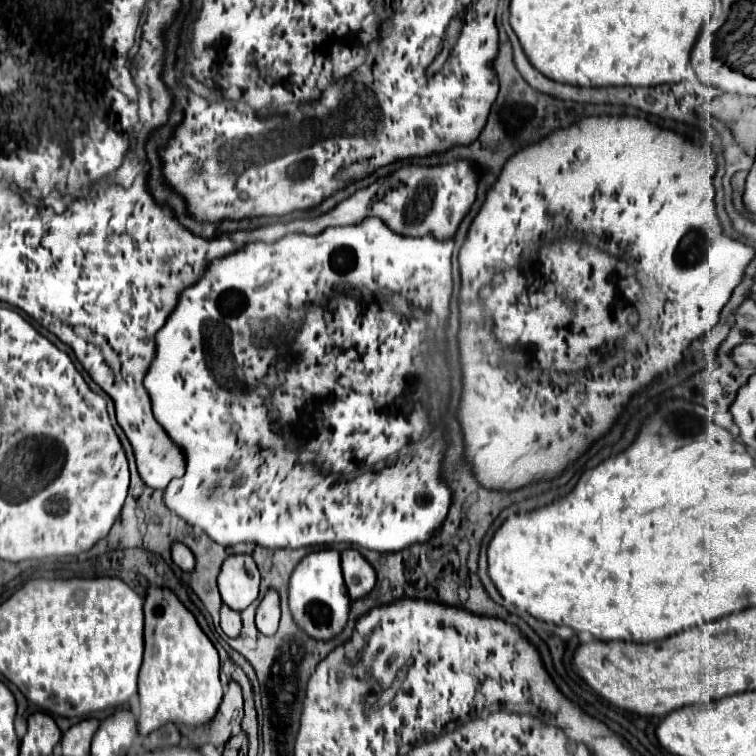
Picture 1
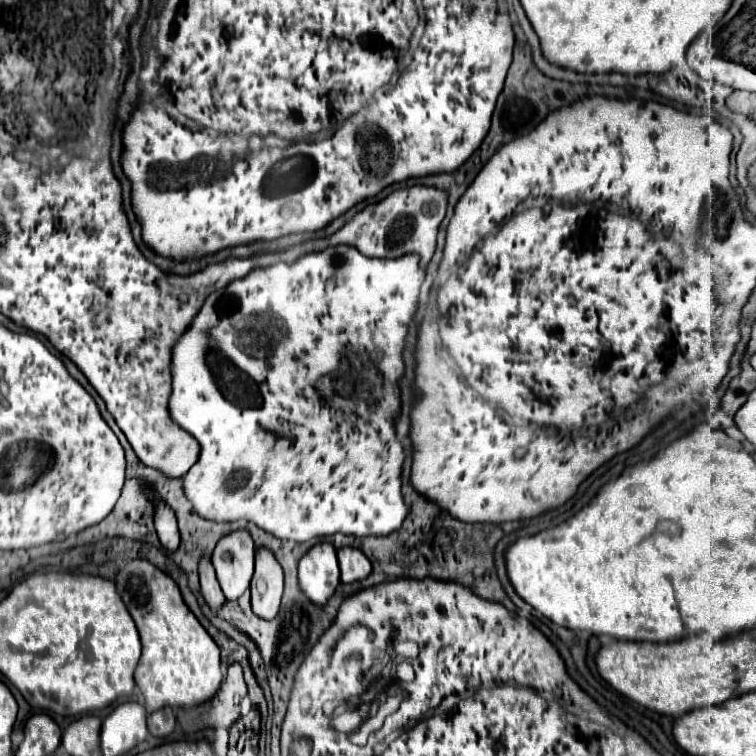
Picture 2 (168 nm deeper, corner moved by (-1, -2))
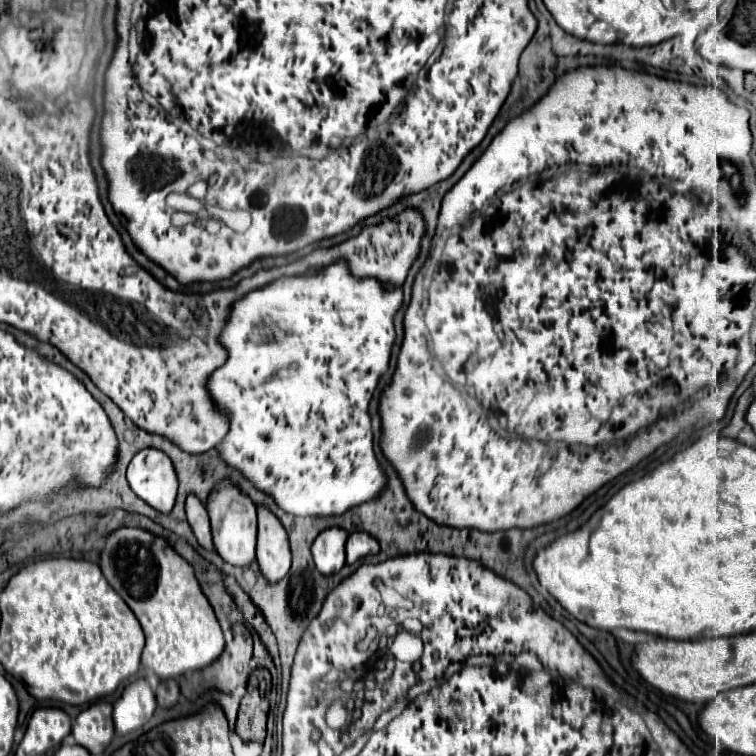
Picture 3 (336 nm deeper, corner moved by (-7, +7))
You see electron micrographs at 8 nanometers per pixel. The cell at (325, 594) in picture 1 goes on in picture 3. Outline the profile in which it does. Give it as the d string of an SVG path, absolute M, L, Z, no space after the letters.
M340 527L324 529L316 537L316 541L312 545L312 555L314 555L316 567L322 575L338 573L344 567L344 563L346 563L346 551L344 551L346 539L348 539L348 533Z

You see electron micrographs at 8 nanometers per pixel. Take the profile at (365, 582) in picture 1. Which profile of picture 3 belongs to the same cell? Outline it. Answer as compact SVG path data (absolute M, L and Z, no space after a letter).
M364 531L350 533L348 543L346 543L346 563L352 565L360 557L364 557L368 553L378 553L378 551L380 551L378 541L370 533L364 533Z

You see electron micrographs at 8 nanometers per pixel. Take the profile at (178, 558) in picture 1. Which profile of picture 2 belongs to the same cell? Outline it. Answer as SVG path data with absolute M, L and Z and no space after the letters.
M162 502L160 506L156 506L156 532L158 532L158 538L162 542L162 546L168 550L168 552L174 552L178 550L180 546L180 534L178 534L178 526L176 526L176 516L172 514L170 508L166 508Z

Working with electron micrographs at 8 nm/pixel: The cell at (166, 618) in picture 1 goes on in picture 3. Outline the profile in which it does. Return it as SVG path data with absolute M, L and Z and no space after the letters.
M120 527L106 535L106 543L100 551L98 565L110 587L126 601L126 605L130 605L130 609L142 625L142 631L146 635L146 645L142 651L144 667L154 669L154 673L160 679L176 679L188 671L204 669L220 657L226 643L214 609L200 589L200 583L194 575L194 567L184 557L180 557L166 539L140 527Z

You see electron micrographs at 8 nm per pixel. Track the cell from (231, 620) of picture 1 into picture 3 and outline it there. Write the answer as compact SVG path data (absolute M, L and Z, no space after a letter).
M188 495L186 517L188 517L188 523L190 523L192 531L194 531L194 535L198 537L198 543L204 549L212 551L214 545L212 545L212 535L210 535L210 519L208 519L204 503L196 495Z

